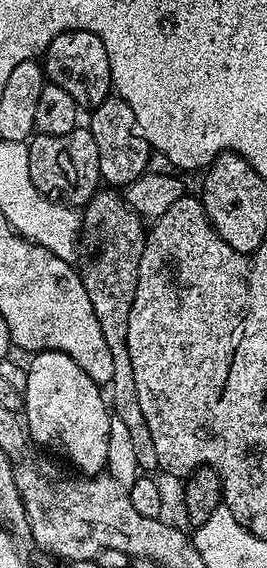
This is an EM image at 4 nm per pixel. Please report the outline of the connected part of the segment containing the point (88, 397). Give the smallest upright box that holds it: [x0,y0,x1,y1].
[24,351,112,474]

